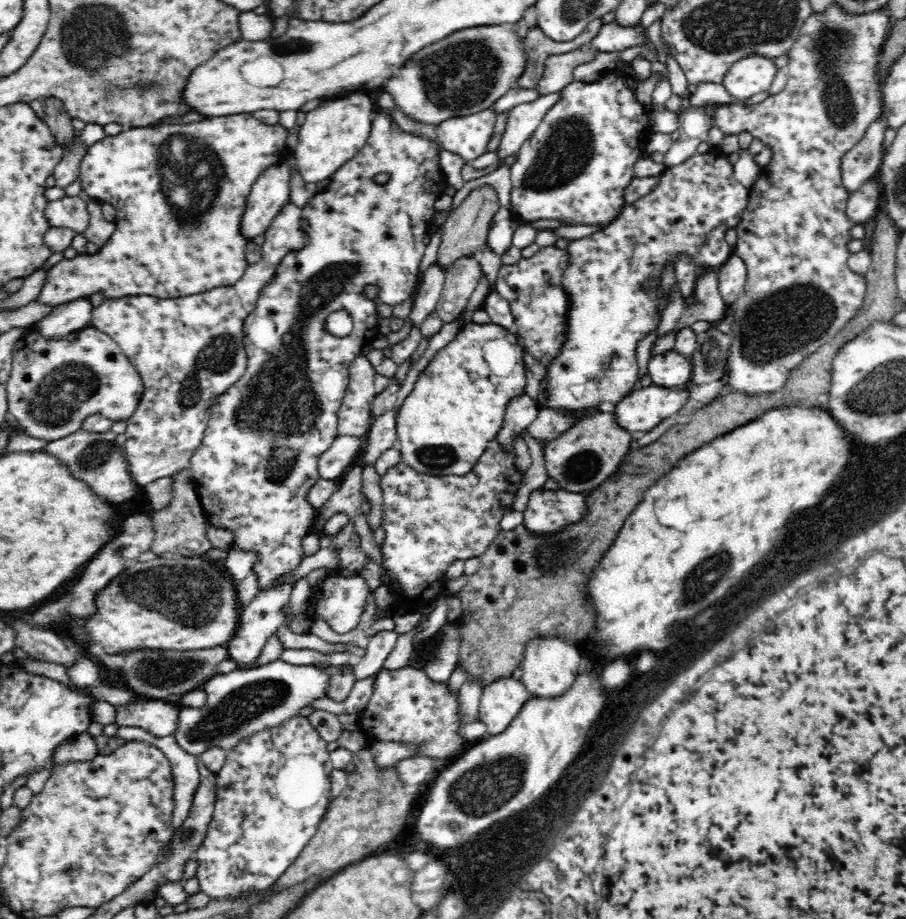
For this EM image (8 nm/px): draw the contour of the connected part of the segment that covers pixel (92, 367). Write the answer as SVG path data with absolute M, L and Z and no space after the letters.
M88 326L77 331L73 341L46 340L37 330L27 329L12 350L12 370L6 387L7 415L18 421L28 436L48 442L64 438L83 426L84 419L99 414L111 421L128 420L142 398L144 384L136 367L108 334Z

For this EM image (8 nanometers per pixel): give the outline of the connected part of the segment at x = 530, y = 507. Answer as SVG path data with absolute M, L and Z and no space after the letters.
M539 487L529 496L523 525L536 535L560 533L566 525L582 520L587 511L585 498L588 495Z

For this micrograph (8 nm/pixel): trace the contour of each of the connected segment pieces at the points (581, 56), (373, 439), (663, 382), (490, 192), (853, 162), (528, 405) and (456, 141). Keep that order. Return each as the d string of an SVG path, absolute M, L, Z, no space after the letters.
M580 48L566 54L551 54L545 62L542 78L536 84L536 90L541 95L560 92L564 86L573 81L572 72L578 64L594 59L596 49Z
M393 407L382 416L373 416L363 450L360 453L363 460L362 468L366 463L375 463L385 450L396 446L396 414Z
M672 350L652 356L647 372L654 386L678 389L691 384L693 366L691 359Z
M490 185L471 190L465 199L454 209L447 218L447 221L440 226L442 233L440 249L436 263L446 270L460 257L479 255L487 245L490 220L493 220L494 214L500 210L501 202L498 200L498 193Z
M883 114L867 126L862 140L842 158L842 185L851 193L860 188L865 180L876 176L881 168L880 162L887 150L884 147L884 135L889 129L886 117Z
M527 393L508 400L504 424L497 432L494 443L501 444L505 450L513 450L514 438L520 436L522 430L534 422L540 408L540 404L530 398Z
M490 108L442 122L436 126L441 149L458 154L466 162L482 156L493 136L497 116Z

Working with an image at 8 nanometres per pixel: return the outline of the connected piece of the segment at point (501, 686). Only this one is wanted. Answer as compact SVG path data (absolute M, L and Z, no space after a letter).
M504 677L487 684L480 696L478 720L484 722L490 735L497 735L517 717L532 696L522 681Z

